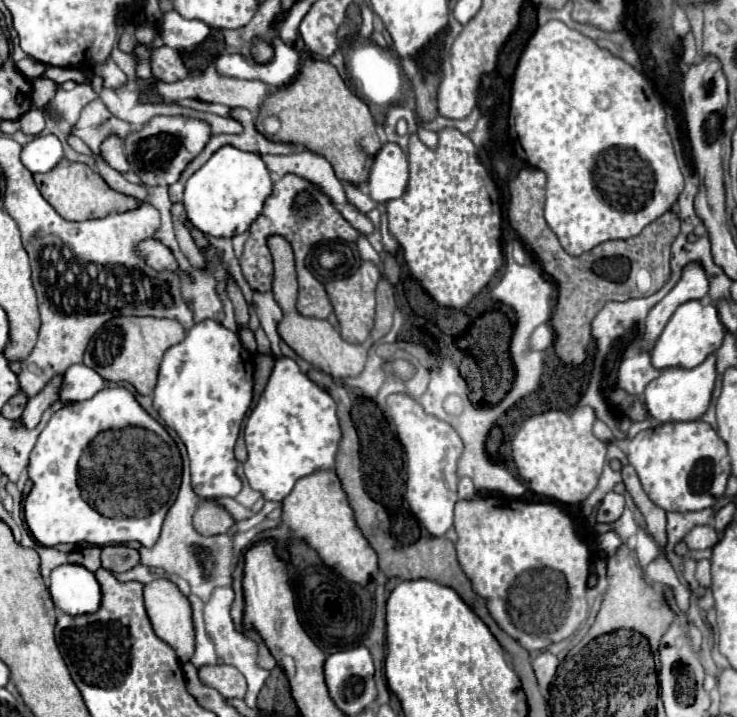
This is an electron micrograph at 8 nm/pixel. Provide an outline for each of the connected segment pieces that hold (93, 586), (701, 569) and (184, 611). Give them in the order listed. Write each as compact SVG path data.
M62 564L50 574L50 594L58 610L76 616L92 614L100 606L96 576L78 564Z
M700 560L700 562L698 562L696 580L698 580L702 586L710 586L710 584L712 584L712 576L710 576L710 560Z
M158 578L158 580L144 584L144 606L152 622L152 628L156 630L156 636L174 648L182 664L188 662L194 652L194 626L192 626L192 608L190 608L188 598L182 596L176 584L172 584L166 578Z

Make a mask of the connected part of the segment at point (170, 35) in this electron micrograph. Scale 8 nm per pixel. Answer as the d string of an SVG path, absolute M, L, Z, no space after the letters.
M170 10L160 20L162 40L174 50L194 50L210 32L202 20L186 20L176 10Z

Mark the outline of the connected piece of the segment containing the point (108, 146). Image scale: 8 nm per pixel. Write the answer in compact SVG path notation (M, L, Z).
M108 138L108 142L104 142L104 154L102 154L102 156L104 156L104 158L108 160L108 164L110 164L114 170L118 170L120 174L124 174L124 172L130 170L130 164L128 164L124 152L122 152L122 142L120 142L120 138Z

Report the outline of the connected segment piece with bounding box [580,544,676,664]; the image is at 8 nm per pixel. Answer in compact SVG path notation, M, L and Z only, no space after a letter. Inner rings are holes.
M622 544L616 554L612 554L608 558L608 590L604 592L604 600L602 600L602 608L596 616L596 622L592 624L592 628L588 630L588 634L584 636L584 640L580 642L580 646L586 646L592 638L598 638L602 634L620 630L620 628L628 628L634 632L642 632L642 636L648 638L654 660L658 664L658 646L660 640L664 636L664 632L668 630L670 622L674 622L674 612L668 608L664 596L660 592L656 592L652 586L646 584L642 570L636 566L636 560L632 556L632 552L628 550L626 544Z

